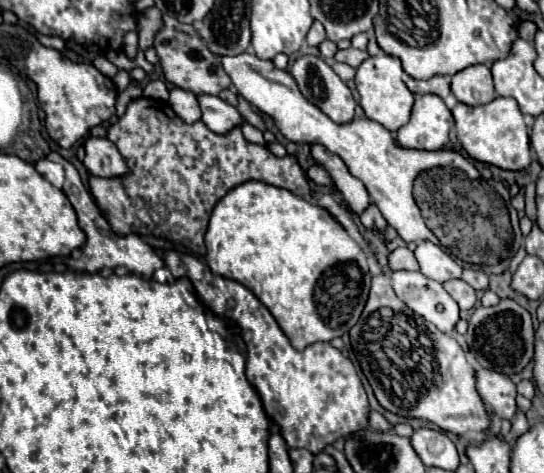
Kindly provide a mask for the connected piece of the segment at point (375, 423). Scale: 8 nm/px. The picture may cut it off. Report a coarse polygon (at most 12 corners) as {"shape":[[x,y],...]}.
{"shape":[[370,410],[368,422],[380,432],[392,430],[380,412]]}

